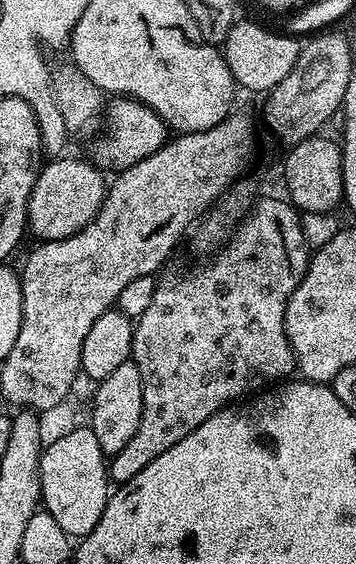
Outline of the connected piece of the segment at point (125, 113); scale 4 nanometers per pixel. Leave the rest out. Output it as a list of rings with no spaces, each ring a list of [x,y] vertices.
[[[116,97],[107,104],[102,116],[102,130],[95,136],[96,144],[92,147],[90,159],[101,172],[119,173],[130,165],[138,165],[138,161],[150,157],[150,153],[158,153],[158,149],[162,149],[169,138],[168,124],[146,104],[136,99]]]

